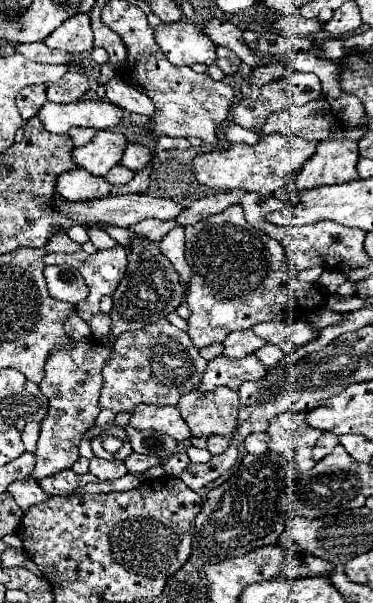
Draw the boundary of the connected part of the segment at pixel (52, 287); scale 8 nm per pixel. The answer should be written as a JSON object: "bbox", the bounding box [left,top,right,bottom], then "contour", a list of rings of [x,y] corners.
{"bbox":[44,266,88,304],"contour":[[[46,266],[44,276],[48,282],[48,292],[56,300],[78,304],[88,294],[84,278],[72,266]]]}

